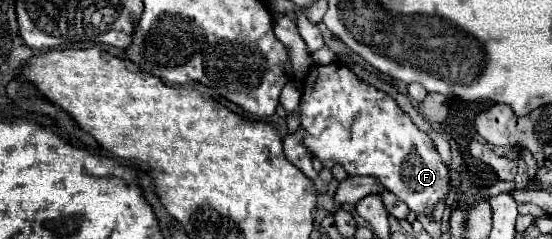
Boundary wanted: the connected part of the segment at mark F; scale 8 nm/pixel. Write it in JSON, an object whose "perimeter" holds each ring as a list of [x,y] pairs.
{"perimeter":[[[332,62],[328,66],[314,64],[310,68],[302,88],[300,120],[302,128],[306,130],[304,144],[314,156],[320,158],[326,168],[332,168],[336,162],[340,162],[350,176],[376,176],[386,186],[386,190],[394,192],[416,214],[430,216],[434,212],[434,206],[442,202],[450,192],[450,170],[442,162],[432,138],[414,126],[410,116],[402,112],[394,98],[360,80],[348,66],[340,62]]]}

